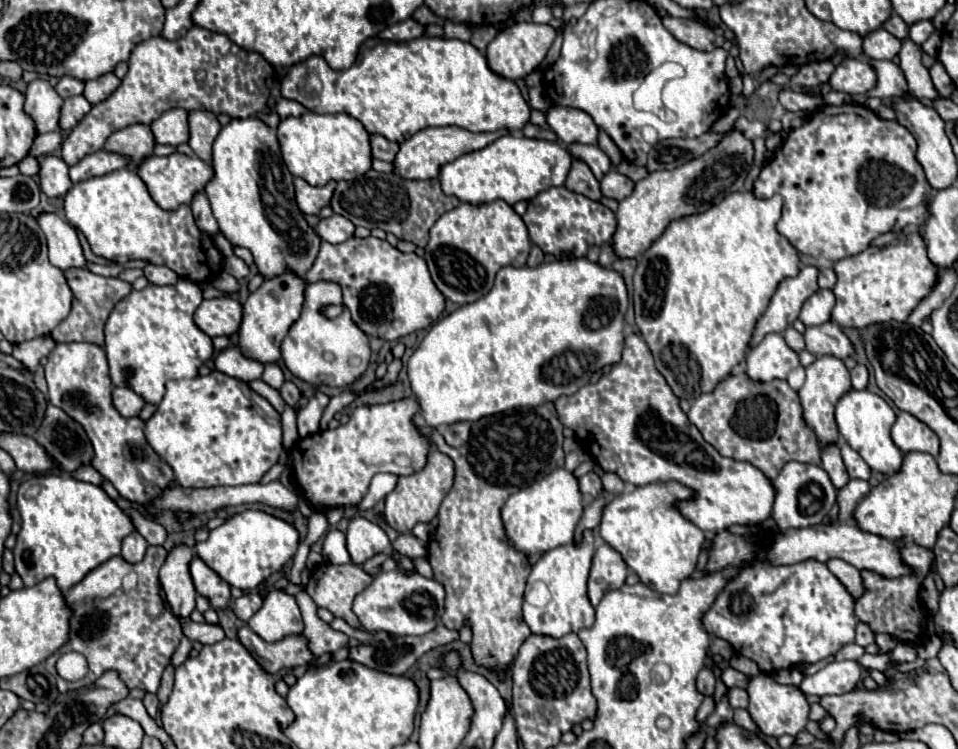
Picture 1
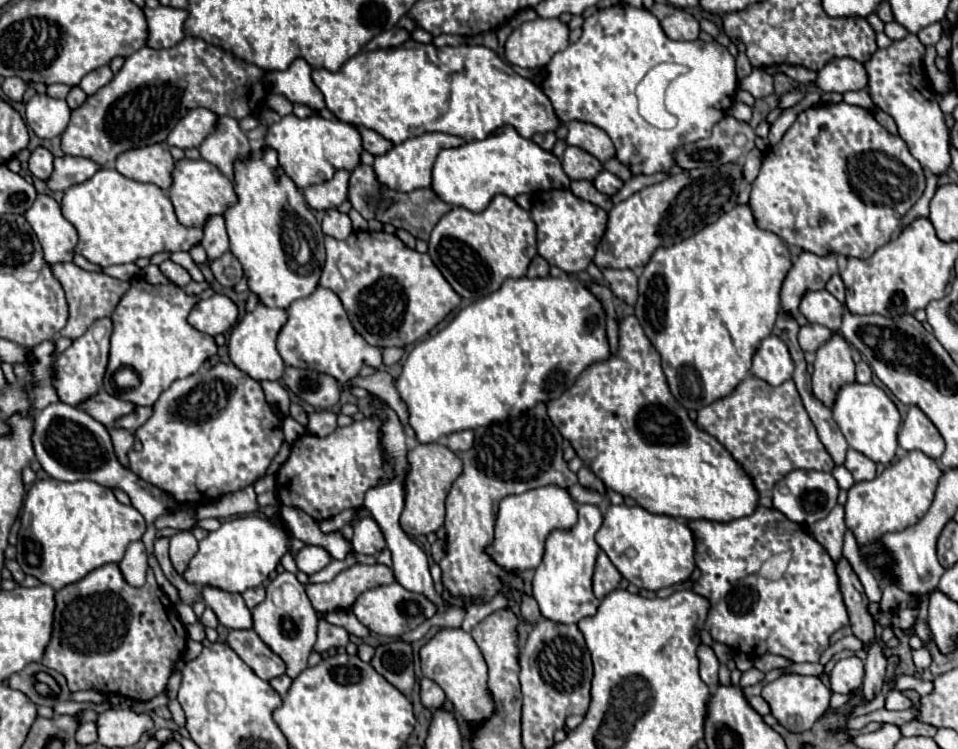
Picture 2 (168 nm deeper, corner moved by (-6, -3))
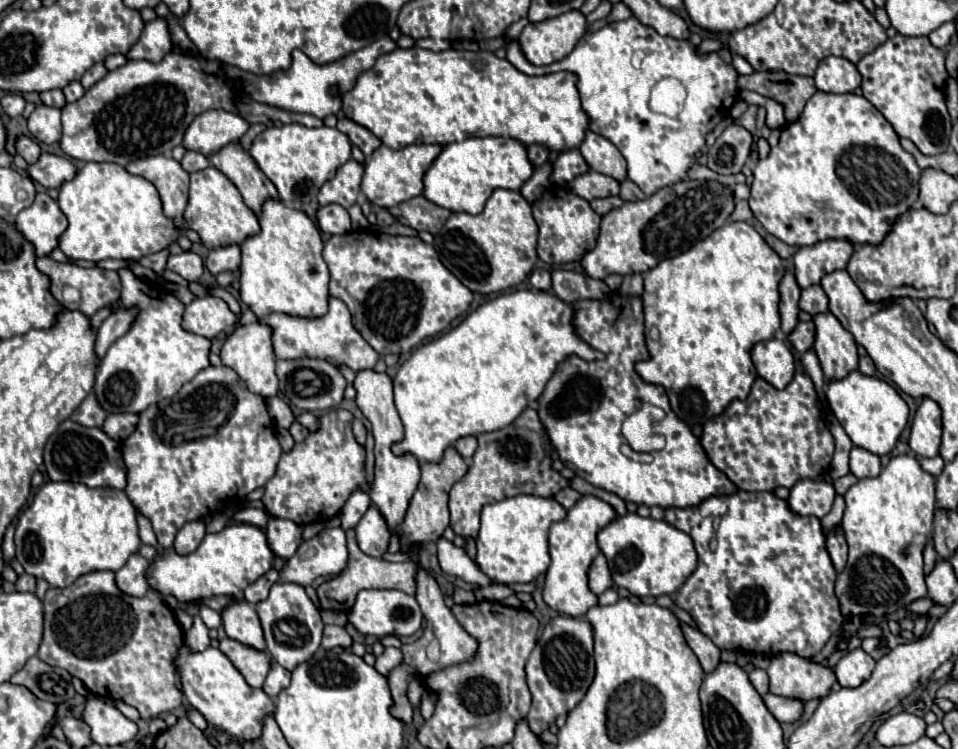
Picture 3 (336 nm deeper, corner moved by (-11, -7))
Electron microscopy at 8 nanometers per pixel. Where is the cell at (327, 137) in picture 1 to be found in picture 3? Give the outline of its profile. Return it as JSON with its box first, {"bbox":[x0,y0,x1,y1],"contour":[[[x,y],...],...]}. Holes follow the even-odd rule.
{"bbox":[250,124,352,218],"contour":[[[284,124],[280,128],[268,128],[256,136],[250,156],[256,160],[260,170],[272,180],[282,202],[296,206],[314,218],[318,210],[316,194],[326,180],[334,178],[334,172],[352,158],[352,144],[346,134],[338,128],[306,128],[304,124]]]}

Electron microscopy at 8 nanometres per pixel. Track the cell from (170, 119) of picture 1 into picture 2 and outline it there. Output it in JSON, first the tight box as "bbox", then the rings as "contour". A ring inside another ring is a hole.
{"bbox":[167,108,219,148],"contour":[[[195,108],[189,110],[185,118],[179,120],[179,124],[171,130],[167,144],[177,148],[199,148],[199,144],[217,130],[219,116],[207,108]]]}

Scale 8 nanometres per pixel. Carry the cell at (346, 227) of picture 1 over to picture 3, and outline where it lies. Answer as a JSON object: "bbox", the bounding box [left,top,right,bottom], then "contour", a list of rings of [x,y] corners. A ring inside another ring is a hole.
{"bbox":[318,204,352,234],"contour":[[[340,204],[322,206],[318,210],[318,226],[326,234],[346,234],[352,228],[350,216],[348,216],[346,208],[342,208]]]}

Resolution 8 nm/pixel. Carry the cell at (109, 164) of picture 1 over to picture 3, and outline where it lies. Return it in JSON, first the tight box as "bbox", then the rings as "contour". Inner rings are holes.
{"bbox":[28,152,78,188],"contour":[[[44,152],[36,164],[28,168],[32,180],[40,182],[44,188],[60,188],[64,182],[76,176],[78,166],[70,162],[66,156],[56,156]]]}

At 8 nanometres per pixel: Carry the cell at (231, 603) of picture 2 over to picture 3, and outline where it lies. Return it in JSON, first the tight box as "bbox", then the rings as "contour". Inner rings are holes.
{"bbox":[222,600,264,650],"contour":[[[234,600],[230,602],[222,612],[222,624],[228,634],[228,638],[234,638],[246,646],[264,650],[264,636],[262,636],[262,626],[258,620],[258,614],[252,604],[244,600]]]}

